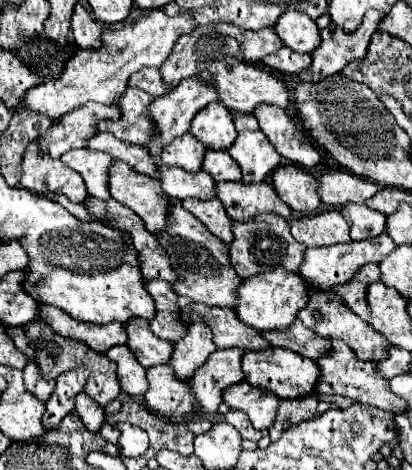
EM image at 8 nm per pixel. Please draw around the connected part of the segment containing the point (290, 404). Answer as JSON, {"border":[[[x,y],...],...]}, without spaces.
{"border":[[[312,392],[312,394],[304,396],[304,398],[280,400],[280,406],[276,410],[276,420],[268,428],[270,438],[276,440],[290,426],[296,426],[296,424],[300,424],[300,422],[304,422],[308,418],[314,418],[316,416],[316,406],[318,406],[318,394],[316,392]]]}

